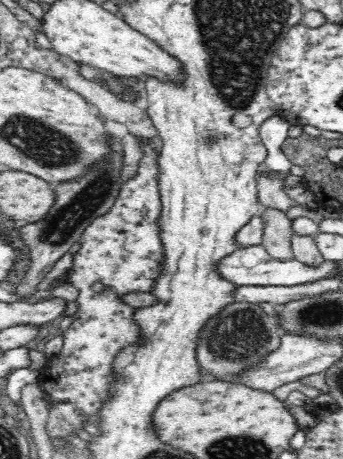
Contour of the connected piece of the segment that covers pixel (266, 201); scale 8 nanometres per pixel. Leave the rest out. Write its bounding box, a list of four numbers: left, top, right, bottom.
[257,172,309,212]

